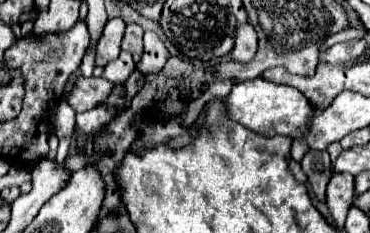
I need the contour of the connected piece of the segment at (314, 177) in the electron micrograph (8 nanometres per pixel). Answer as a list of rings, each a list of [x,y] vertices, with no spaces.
[[[309,151],[303,161],[301,167],[309,179],[311,191],[315,193],[315,197],[319,201],[325,203],[325,187],[331,179],[331,159],[327,151]]]

